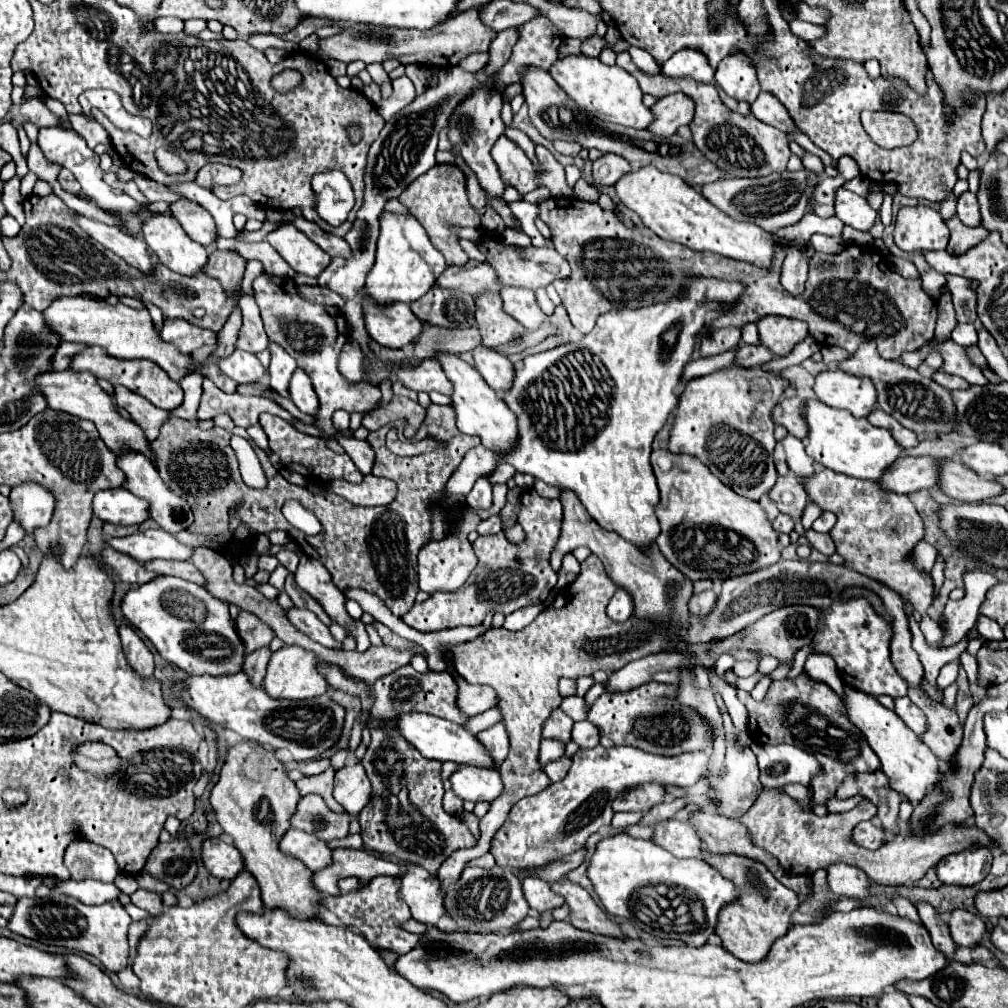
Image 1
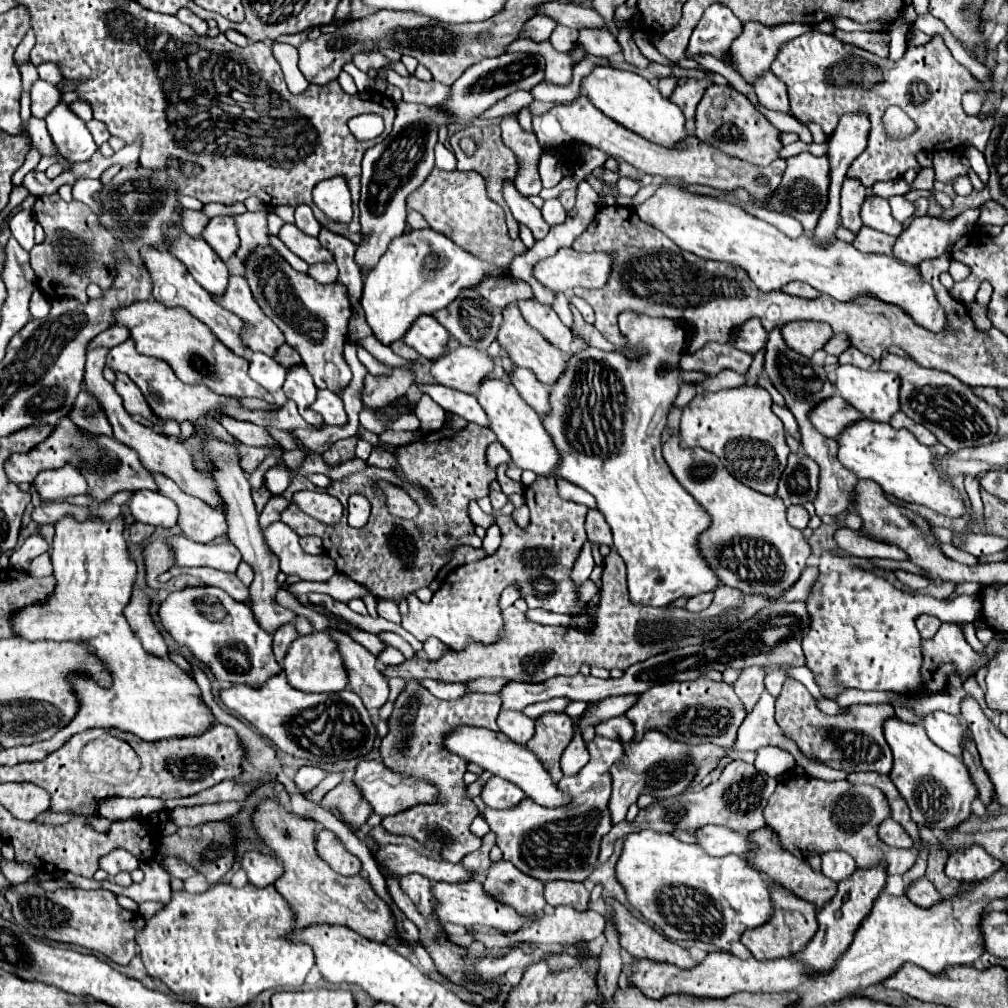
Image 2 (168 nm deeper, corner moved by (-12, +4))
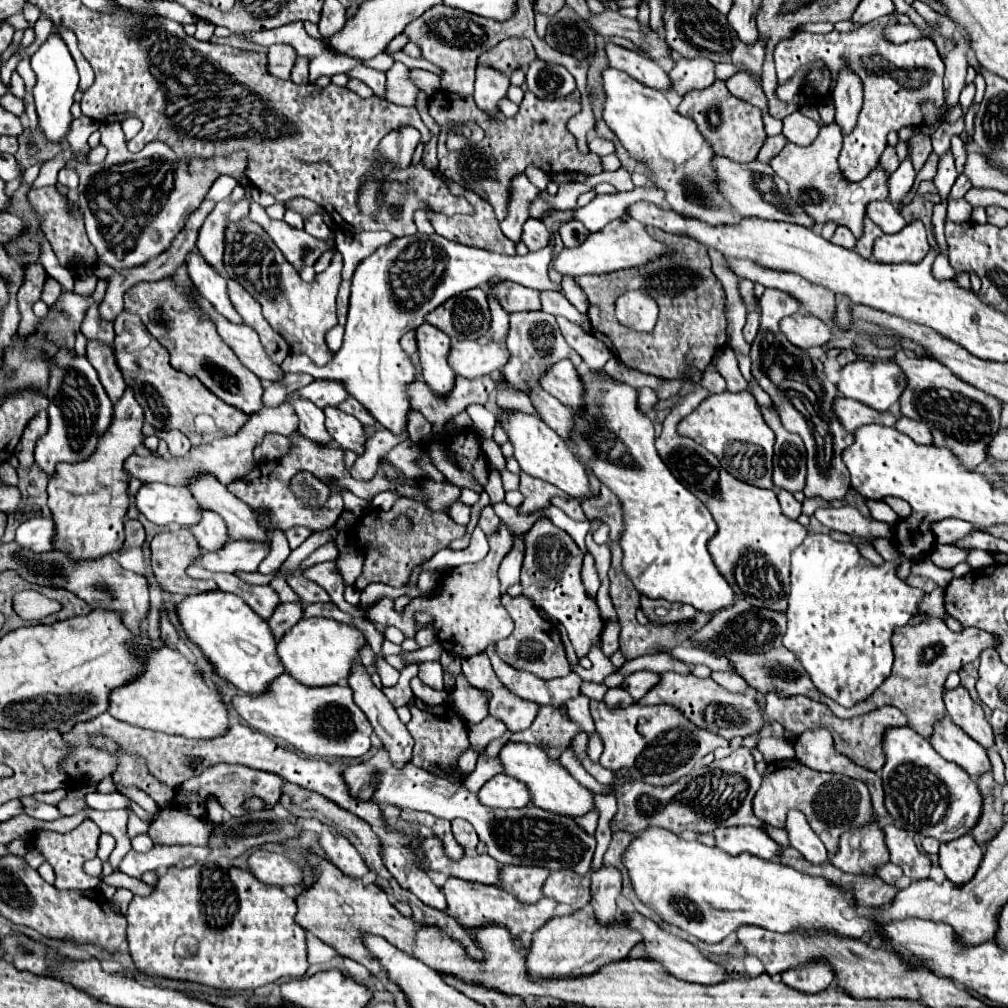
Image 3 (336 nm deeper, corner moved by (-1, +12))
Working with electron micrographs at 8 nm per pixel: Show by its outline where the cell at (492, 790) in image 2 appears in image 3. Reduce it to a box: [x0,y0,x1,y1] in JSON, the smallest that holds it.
[477,773,531,809]

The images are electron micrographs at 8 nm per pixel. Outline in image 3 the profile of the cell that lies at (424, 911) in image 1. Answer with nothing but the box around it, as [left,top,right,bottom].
[441,877,557,935]

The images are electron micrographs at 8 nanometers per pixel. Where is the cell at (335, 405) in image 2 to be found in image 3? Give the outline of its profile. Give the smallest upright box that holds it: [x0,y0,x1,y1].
[323,407,365,455]

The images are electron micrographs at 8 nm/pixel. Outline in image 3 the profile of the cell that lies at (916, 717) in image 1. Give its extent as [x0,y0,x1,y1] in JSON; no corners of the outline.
[929,715,991,777]

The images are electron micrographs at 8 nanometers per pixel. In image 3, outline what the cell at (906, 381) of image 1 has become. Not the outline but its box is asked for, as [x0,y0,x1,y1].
[893,349,999,469]

